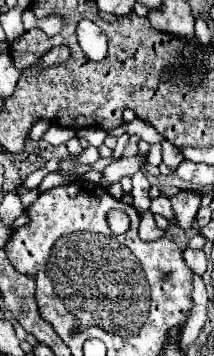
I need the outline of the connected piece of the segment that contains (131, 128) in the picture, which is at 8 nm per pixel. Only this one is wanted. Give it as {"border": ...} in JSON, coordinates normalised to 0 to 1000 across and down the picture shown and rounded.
{"border":[[[631,331],[603,348],[533,362],[495,362],[495,368],[505,379],[533,385],[556,385],[579,374],[598,374],[603,379],[636,376],[654,390],[692,399],[701,407],[752,402],[766,393],[720,357],[645,331]]]}

